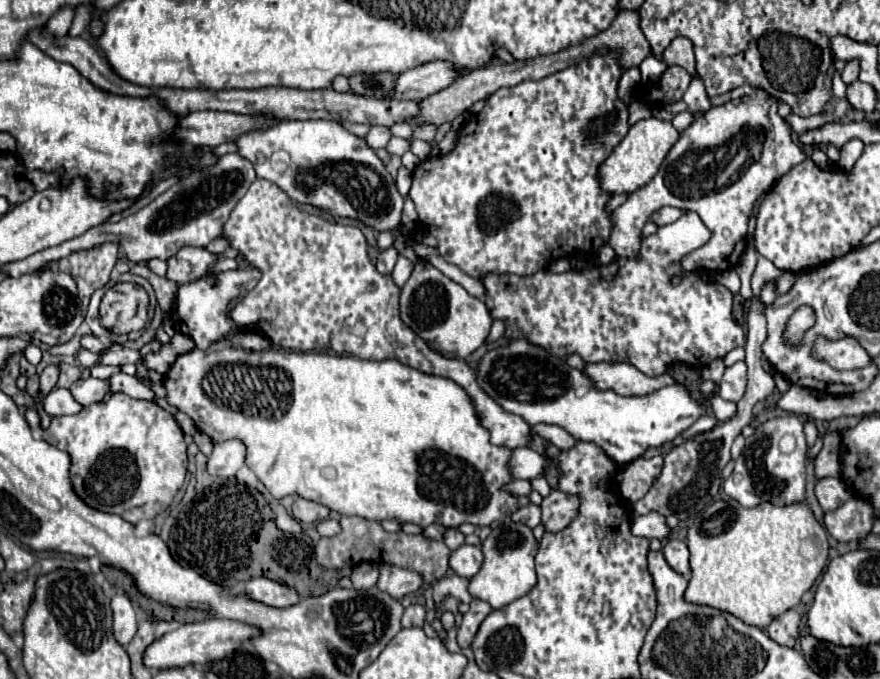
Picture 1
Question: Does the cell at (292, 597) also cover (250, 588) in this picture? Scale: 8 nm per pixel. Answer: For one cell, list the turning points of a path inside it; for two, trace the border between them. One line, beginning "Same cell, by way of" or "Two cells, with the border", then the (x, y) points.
Same cell, by way of (272, 585)

